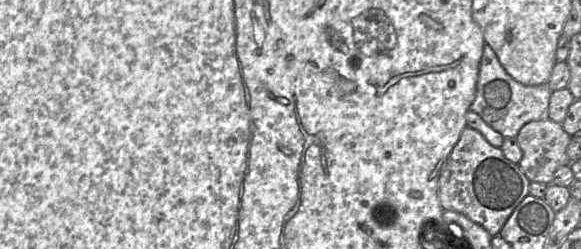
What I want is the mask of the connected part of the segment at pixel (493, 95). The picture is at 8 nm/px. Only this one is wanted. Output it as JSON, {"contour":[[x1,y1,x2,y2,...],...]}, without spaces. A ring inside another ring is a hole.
{"contour":[[485,44,480,60,475,99,470,110,477,113,486,124,504,138,516,138,520,129,530,121,548,119,548,106,552,91,547,83,536,86,523,85,514,80,501,65,496,53]]}

